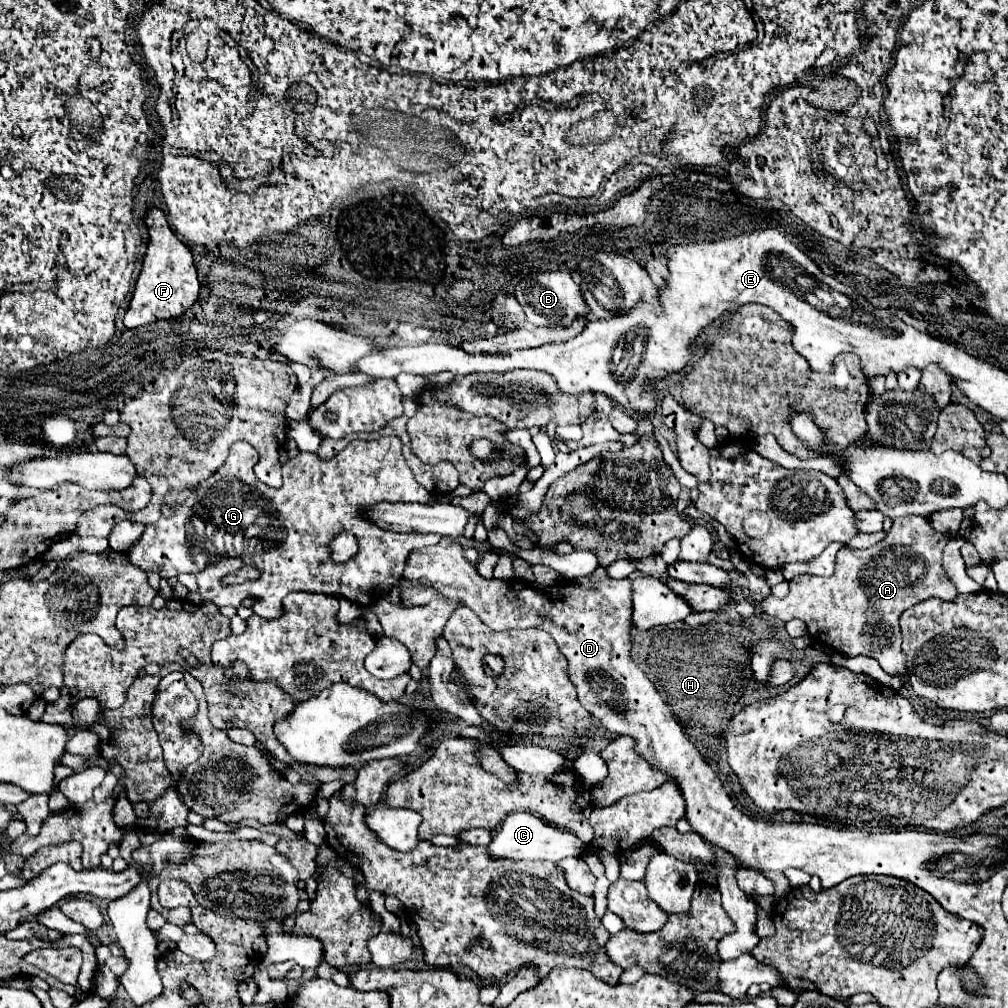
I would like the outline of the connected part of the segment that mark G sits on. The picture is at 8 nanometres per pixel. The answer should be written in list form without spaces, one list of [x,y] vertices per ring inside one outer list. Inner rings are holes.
[[[385,435],[377,441],[351,441],[339,455],[329,461],[319,459],[317,453],[303,453],[283,467],[283,487],[267,487],[261,483],[253,467],[257,463],[257,453],[249,445],[249,483],[237,481],[237,493],[219,493],[219,489],[199,487],[191,493],[185,503],[171,507],[171,517],[161,517],[157,523],[145,527],[141,539],[127,551],[127,559],[143,569],[145,573],[157,573],[163,579],[177,577],[181,573],[193,573],[203,589],[203,599],[213,601],[219,607],[231,605],[239,607],[245,599],[253,601],[255,613],[261,617],[279,617],[281,599],[295,591],[315,591],[343,595],[359,605],[371,605],[381,597],[381,589],[393,587],[399,583],[405,567],[405,559],[413,549],[423,549],[439,543],[439,535],[419,535],[419,533],[395,533],[379,529],[375,523],[365,519],[369,507],[377,503],[433,503],[435,497],[415,481],[413,471],[409,469],[403,451],[403,443],[395,435]],[[339,531],[351,531],[359,539],[357,555],[347,563],[333,563],[327,557],[327,545],[333,535]],[[243,565],[259,569],[261,577],[257,581],[247,581],[243,585],[223,585],[223,579]]]

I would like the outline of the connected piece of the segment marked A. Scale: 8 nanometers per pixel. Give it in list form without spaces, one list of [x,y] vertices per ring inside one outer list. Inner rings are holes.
[[[925,517],[895,519],[891,531],[885,535],[881,543],[861,551],[843,547],[837,553],[837,567],[831,577],[797,575],[795,579],[789,581],[787,597],[777,599],[773,595],[767,595],[761,601],[761,611],[775,615],[783,621],[799,619],[807,625],[807,631],[815,641],[821,641],[833,651],[843,653],[847,657],[855,657],[861,651],[863,655],[875,657],[889,675],[895,675],[895,673],[905,675],[905,653],[901,651],[901,631],[899,631],[901,613],[931,597],[951,601],[957,595],[955,586],[941,574],[943,547],[947,545],[947,541],[949,541],[947,535],[939,535],[931,531],[931,525],[927,523]]]

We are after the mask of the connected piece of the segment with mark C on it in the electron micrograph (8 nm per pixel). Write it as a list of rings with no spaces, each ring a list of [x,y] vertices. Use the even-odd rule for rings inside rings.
[[[511,813],[501,829],[497,831],[497,835],[493,837],[493,841],[489,843],[489,855],[493,859],[515,859],[515,861],[561,861],[567,857],[579,857],[583,853],[585,845],[583,841],[569,833],[569,831],[561,831],[553,825],[549,825],[547,821],[531,815],[531,813]]]

